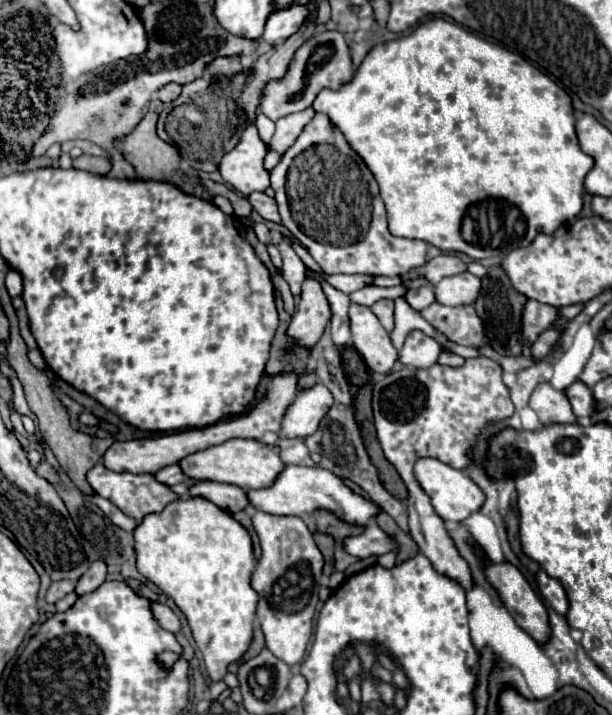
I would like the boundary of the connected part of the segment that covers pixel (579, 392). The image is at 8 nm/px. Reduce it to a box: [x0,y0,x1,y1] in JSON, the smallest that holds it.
[567,382,595,418]

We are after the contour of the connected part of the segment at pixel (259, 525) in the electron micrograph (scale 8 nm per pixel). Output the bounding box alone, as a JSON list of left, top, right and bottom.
[251,512,323,666]

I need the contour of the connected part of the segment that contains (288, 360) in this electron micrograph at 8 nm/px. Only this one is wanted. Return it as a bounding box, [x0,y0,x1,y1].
[265,298,317,390]

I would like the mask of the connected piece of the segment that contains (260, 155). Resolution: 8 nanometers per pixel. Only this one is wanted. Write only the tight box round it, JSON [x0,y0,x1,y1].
[219,124,269,196]

